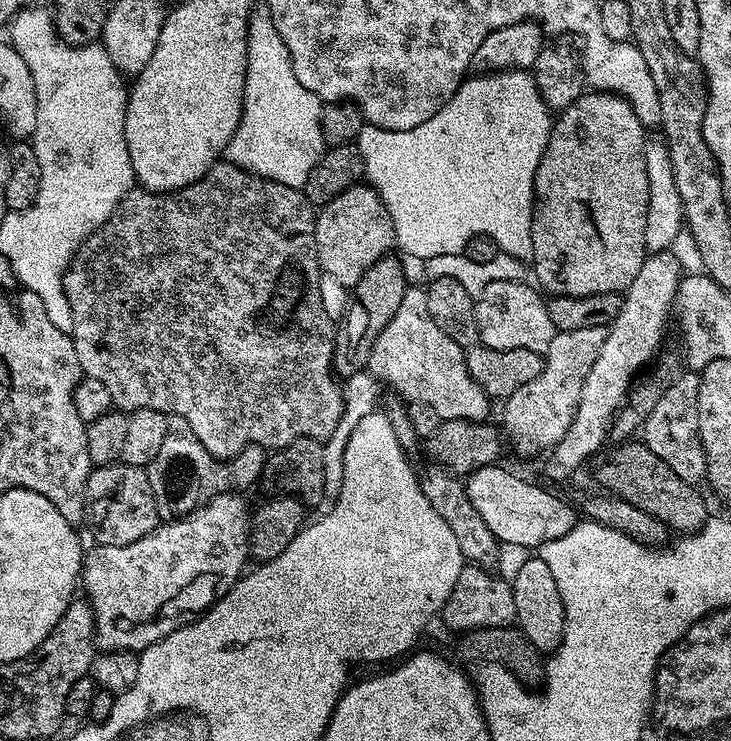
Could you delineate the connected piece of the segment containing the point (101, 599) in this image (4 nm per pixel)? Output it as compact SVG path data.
M223 492L221 496L215 496L209 504L205 504L204 507L186 517L157 524L153 532L138 538L138 542L130 542L126 546L102 544L93 547L93 552L91 549L85 555L82 569L82 592L85 592L83 595L90 605L94 625L94 640L95 643L101 644L101 649L107 650L109 653L139 654L152 644L157 644L157 642L163 640L165 636L170 635L181 624L189 623L193 618L207 612L219 597L227 594L236 585L236 581L240 579L246 568L244 559L248 560L250 556L250 508L248 510L248 504L243 500L244 498L243 495L235 492Z

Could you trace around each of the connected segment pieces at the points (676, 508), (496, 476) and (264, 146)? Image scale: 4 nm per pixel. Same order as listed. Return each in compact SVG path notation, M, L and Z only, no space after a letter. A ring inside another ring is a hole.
M620 442L616 449L596 468L596 480L605 493L632 503L639 511L645 511L660 520L668 530L676 534L697 532L708 522L710 509L700 497L700 488L690 482L682 482L658 454L654 454L642 442Z
M499 463L487 464L466 477L470 506L478 510L482 522L490 526L490 534L496 536L501 545L513 544L516 548L538 550L554 538L562 538L578 522L577 509L567 499L555 496L520 476L500 468Z
M266 6L253 7L248 20L248 65L242 118L228 143L227 163L245 168L257 176L303 189L310 170L324 155L320 110L322 101L294 74L290 50L278 34L276 20Z

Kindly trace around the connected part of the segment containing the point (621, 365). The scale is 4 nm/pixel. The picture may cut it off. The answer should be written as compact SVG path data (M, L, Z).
M671 251L651 253L645 259L642 270L638 270L638 278L634 278L628 291L623 293L622 310L607 329L606 342L602 342L602 350L598 350L598 358L594 358L590 374L586 374L586 383L582 386L582 398L578 398L574 422L570 422L570 430L562 434L562 438L547 457L550 479L564 480L567 476L574 475L603 446L604 439L609 439L612 419L623 406L629 388L641 369L657 355L668 320L670 324L670 313L676 302L676 291L682 275L680 264L672 255Z

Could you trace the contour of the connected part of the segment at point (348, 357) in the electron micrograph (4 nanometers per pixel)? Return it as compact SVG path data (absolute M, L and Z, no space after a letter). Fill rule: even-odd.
M392 254L383 256L374 266L370 266L370 270L366 270L366 274L362 274L357 284L351 285L348 308L336 329L336 349L332 355L337 377L347 378L368 368L368 359L374 350L378 334L386 330L386 322L394 318L394 313L402 302L406 287L404 268L394 257Z

